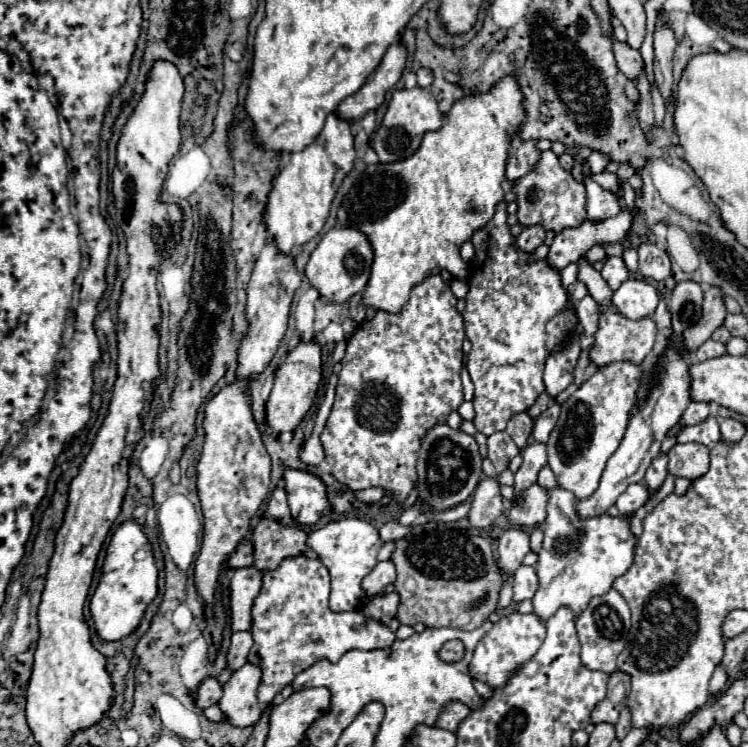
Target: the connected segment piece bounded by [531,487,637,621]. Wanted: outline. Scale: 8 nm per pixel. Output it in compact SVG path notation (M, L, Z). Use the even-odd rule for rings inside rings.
M547 489L547 495L547 517L543 521L545 537L537 561L539 589L531 599L533 613L541 621L547 621L559 607L569 607L573 615L579 617L593 597L607 593L611 583L631 567L637 541L629 529L627 519L609 515L583 519L575 511L575 497L565 489Z

